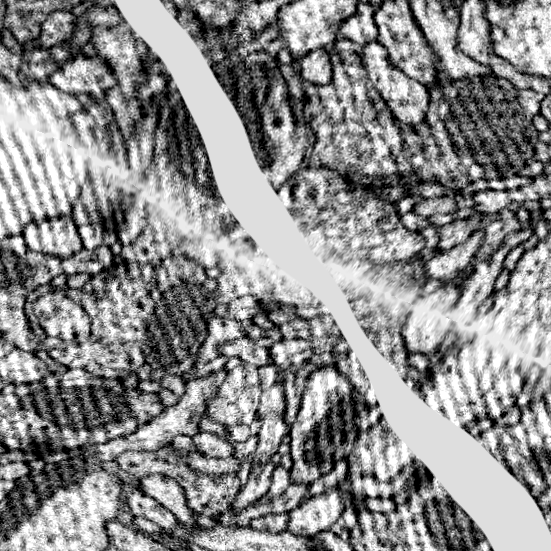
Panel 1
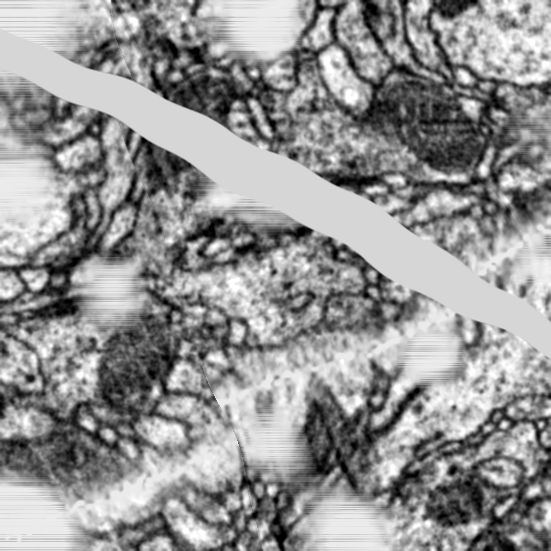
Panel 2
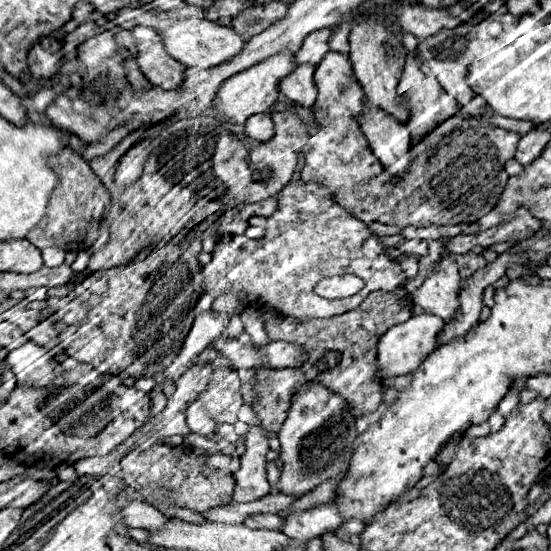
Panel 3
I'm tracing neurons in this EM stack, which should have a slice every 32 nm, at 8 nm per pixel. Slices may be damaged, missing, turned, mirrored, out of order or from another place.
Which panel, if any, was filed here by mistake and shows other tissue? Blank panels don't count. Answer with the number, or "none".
none

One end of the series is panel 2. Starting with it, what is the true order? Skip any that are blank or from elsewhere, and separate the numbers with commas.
2, 1, 3

